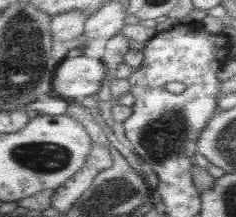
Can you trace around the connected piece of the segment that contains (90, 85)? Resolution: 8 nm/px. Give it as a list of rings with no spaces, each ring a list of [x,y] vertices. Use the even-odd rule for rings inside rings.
[[[70,53],[55,68],[50,94],[65,100],[81,100],[100,90],[105,66],[98,59]]]

